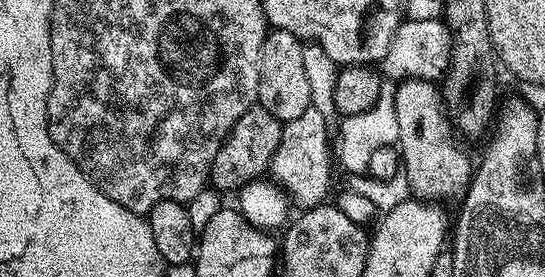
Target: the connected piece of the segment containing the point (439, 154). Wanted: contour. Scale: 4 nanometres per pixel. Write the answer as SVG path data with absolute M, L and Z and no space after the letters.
M403 80L394 89L396 122L402 167L408 178L411 197L427 202L443 202L465 196L470 189L472 160L462 153L456 133L446 117L440 92L428 80Z

